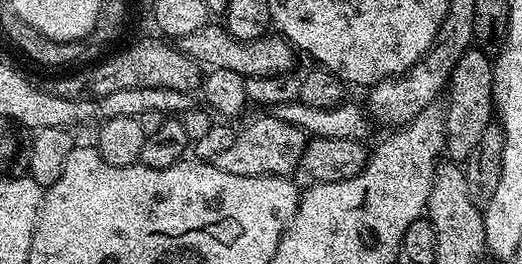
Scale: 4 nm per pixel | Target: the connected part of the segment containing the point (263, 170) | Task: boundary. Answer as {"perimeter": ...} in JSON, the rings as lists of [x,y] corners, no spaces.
{"perimeter":[[[271,115],[252,121],[244,130],[236,133],[231,147],[218,155],[215,164],[222,171],[230,171],[230,175],[254,175],[255,177],[287,177],[293,176],[295,169],[301,168],[300,160],[304,148],[308,146],[310,137],[298,127],[286,123]]]}

